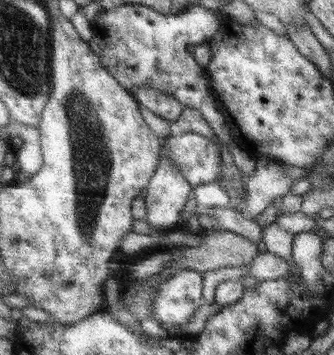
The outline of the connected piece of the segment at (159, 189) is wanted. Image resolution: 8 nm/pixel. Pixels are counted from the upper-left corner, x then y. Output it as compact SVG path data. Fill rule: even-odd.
M161 158L144 197L147 222L162 233L171 230L181 222L181 211L188 208L187 198L192 189L185 176L177 172L177 166L169 158Z

